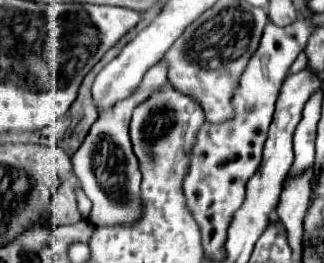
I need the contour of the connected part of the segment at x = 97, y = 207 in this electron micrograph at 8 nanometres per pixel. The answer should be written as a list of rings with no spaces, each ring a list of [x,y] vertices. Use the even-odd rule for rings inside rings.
[[[157,62],[151,66],[139,88],[127,100],[119,100],[119,104],[113,104],[107,112],[99,112],[95,124],[91,126],[89,134],[85,136],[81,148],[73,154],[73,172],[91,200],[93,208],[89,214],[89,222],[103,226],[103,224],[127,224],[135,222],[141,216],[141,198],[139,198],[139,182],[141,182],[141,172],[137,158],[131,150],[131,140],[129,140],[129,120],[133,108],[145,100],[153,90],[157,90],[163,82],[167,80],[167,68],[163,68],[163,62]]]

